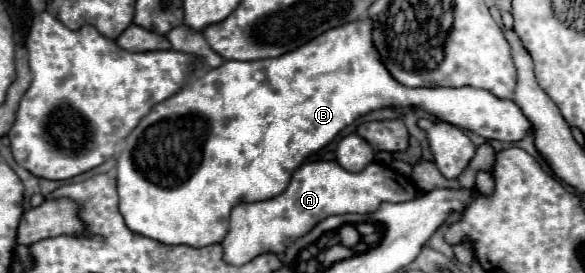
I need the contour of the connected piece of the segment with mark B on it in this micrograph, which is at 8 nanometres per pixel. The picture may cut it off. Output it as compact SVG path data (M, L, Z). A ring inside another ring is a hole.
M357 20L339 28L331 28L329 32L323 32L321 36L313 38L311 42L303 44L301 48L287 52L285 56L279 58L269 58L269 60L255 60L255 62L235 62L235 60L227 60L223 62L219 68L207 70L201 76L191 78L175 96L171 96L169 100L155 104L151 108L151 112L139 122L139 126L123 140L121 152L117 156L117 192L119 192L119 212L127 224L127 228L135 234L141 234L145 238L157 240L161 244L185 244L185 246L193 246L193 248L203 248L209 244L217 244L225 238L225 232L229 230L229 214L231 208L239 202L257 202L257 200L269 200L273 196L279 196L285 190L285 184L289 184L289 176L293 176L293 172L309 158L309 154L319 152L321 148L325 148L329 142L333 142L333 138L349 124L353 124L359 116L365 116L371 110L379 110L379 108L389 108L393 104L405 104L405 106L415 106L421 108L433 116L437 116L443 122L449 122L453 126L459 128L467 128L487 140L501 140L501 142L517 142L521 140L529 130L531 124L529 120L523 116L523 112L519 110L519 106L513 100L501 100L495 98L491 92L487 90L477 90L471 86L463 86L463 88L407 88L401 86L399 82L395 82L391 78L391 74L387 72L387 68L381 64L377 50L373 48L371 42L371 22L369 20Z

